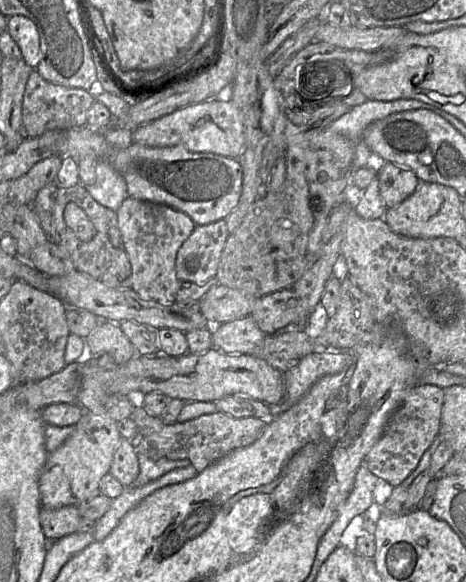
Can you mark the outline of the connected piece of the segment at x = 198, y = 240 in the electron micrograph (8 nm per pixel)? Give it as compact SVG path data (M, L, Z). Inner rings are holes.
M225 219L207 225L196 225L176 254L178 280L202 284L216 277L228 234Z

